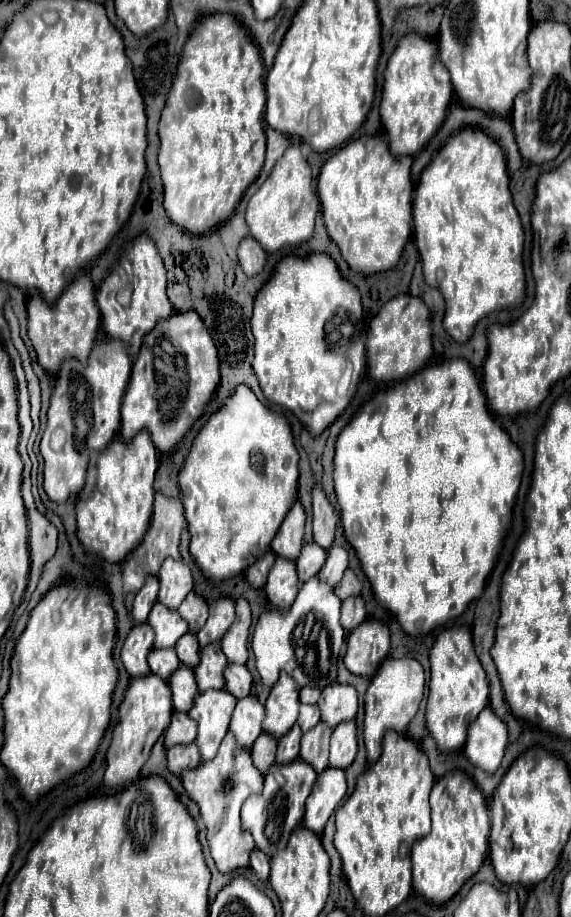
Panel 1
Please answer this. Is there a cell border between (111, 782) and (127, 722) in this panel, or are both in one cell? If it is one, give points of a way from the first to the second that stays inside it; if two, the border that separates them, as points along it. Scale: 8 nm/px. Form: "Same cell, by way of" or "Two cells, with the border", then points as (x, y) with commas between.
Same cell, by way of (113, 780)

